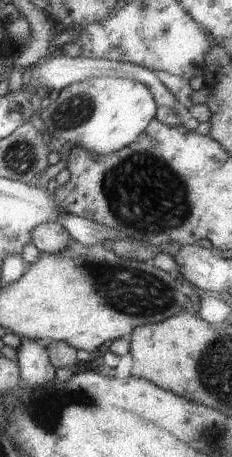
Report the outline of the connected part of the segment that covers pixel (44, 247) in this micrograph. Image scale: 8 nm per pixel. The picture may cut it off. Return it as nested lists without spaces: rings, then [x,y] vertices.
[[[60,222],[41,224],[33,232],[33,244],[41,253],[57,255],[68,250],[74,241],[72,233]]]

